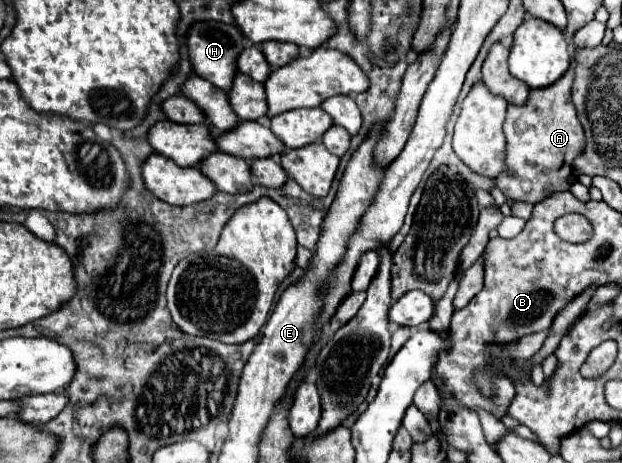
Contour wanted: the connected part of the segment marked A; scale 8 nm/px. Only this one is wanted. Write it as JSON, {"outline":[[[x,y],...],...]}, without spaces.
{"outline":[[[574,67],[548,89],[532,89],[528,103],[522,107],[508,105],[508,115],[504,121],[504,135],[508,141],[508,169],[514,171],[512,179],[498,179],[498,189],[508,201],[540,203],[556,191],[570,189],[570,167],[572,161],[584,151],[584,129],[576,119],[576,109],[570,101]]]}

